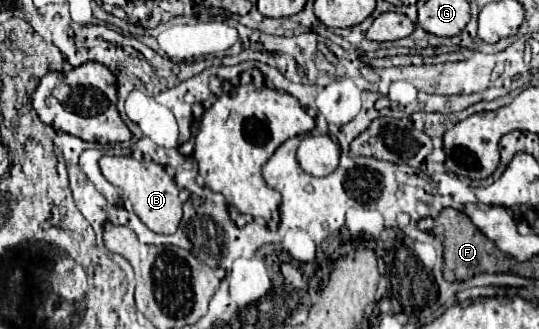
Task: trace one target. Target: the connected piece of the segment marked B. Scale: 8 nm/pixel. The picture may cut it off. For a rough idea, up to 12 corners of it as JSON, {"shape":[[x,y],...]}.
{"shape":[[101,157],[121,189],[153,233],[175,233],[181,199],[155,161]]}

